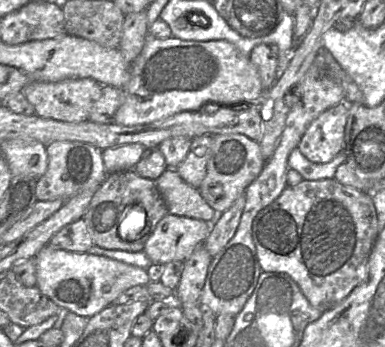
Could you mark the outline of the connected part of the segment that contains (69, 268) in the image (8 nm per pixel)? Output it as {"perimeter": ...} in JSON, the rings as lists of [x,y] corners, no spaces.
{"perimeter":[[[48,244],[34,258],[36,286],[40,291],[59,307],[87,318],[113,304],[114,300],[126,289],[136,285],[146,286],[150,282],[146,269],[103,255],[70,252]]]}

